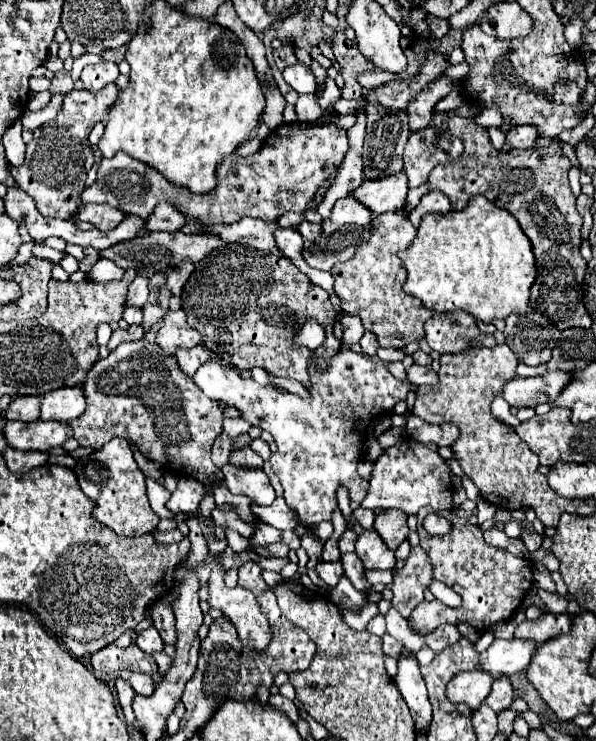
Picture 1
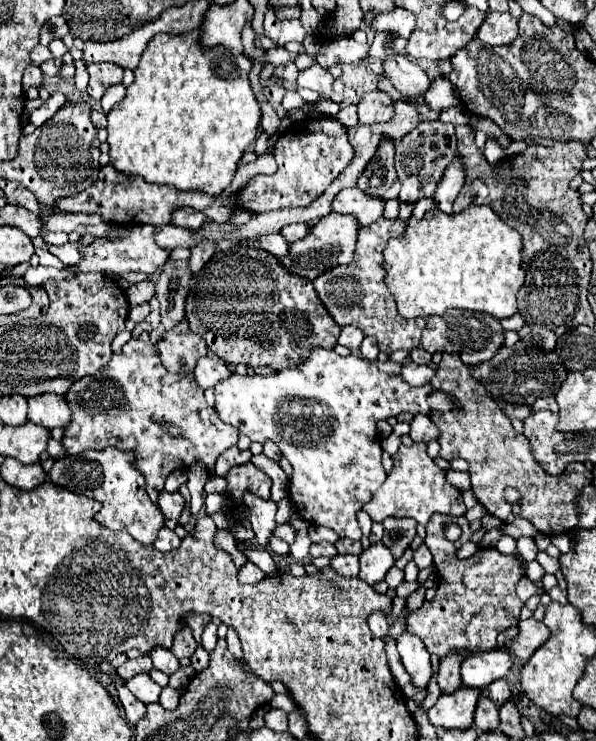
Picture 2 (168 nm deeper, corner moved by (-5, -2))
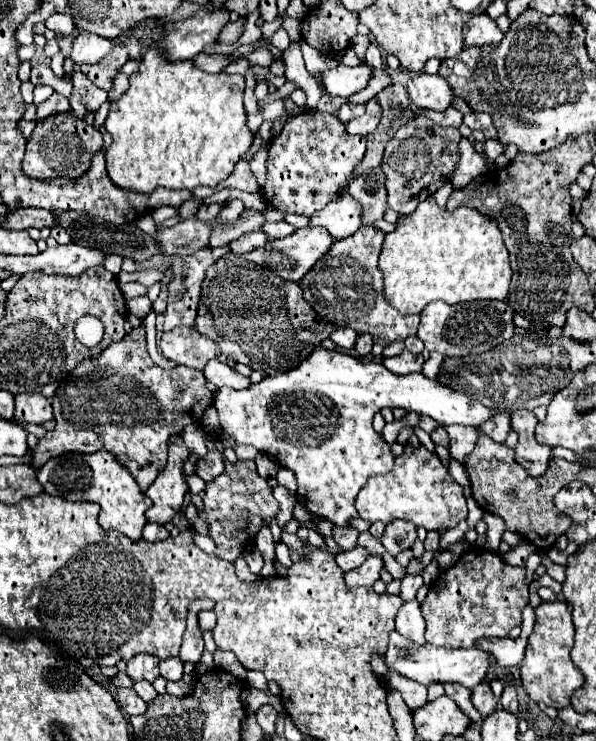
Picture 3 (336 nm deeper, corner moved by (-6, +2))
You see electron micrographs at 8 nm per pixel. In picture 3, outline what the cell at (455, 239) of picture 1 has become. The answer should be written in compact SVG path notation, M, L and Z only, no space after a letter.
M426 198L424 202L418 204L418 208L410 214L410 216L404 216L402 222L398 224L398 228L390 234L386 234L386 240L384 240L384 246L382 246L382 254L380 254L380 270L384 274L384 294L386 294L386 300L388 304L392 304L400 314L408 316L408 314L420 314L424 310L426 304L430 304L432 300L444 300L448 304L458 304L458 302L470 302L470 300L508 300L508 290L510 290L510 280L512 280L512 268L510 268L510 258L508 258L508 250L506 250L506 244L502 240L502 234L498 230L498 224L488 218L488 216L482 216L478 210L470 210L468 206L462 206L462 208L456 208L454 212L448 212L448 210L440 210L436 206L436 202L432 198Z

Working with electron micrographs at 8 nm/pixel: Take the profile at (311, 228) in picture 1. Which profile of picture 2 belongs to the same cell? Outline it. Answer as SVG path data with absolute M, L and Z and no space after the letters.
M289 224L285 228L281 228L281 236L287 240L287 242L295 242L297 238L305 238L309 226L307 224Z

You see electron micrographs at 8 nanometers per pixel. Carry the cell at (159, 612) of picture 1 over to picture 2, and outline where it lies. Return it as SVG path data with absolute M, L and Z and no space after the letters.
M187 626L181 628L179 634L175 636L175 642L173 642L171 652L173 652L177 658L191 658L193 652L195 652L195 648L197 648L197 642L195 642L191 630L189 630Z

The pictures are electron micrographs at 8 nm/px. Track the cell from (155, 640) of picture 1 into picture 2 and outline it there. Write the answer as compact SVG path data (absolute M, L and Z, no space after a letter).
M151 650L151 660L153 660L153 666L161 672L165 672L167 676L171 676L177 668L179 668L179 660L173 656L171 650Z

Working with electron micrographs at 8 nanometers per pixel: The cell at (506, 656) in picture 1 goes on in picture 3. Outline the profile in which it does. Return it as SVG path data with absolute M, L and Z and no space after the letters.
M396 630L390 634L390 644L388 644L388 652L386 652L386 666L392 670L398 670L400 674L422 682L424 686L428 686L430 682L458 682L466 688L474 688L480 682L486 680L488 668L492 664L492 656L484 654L484 650L480 648L436 648L432 644L424 644L424 646L414 646L412 642L408 642L406 638L402 638Z

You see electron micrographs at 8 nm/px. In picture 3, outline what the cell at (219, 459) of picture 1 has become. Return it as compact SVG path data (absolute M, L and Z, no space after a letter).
M218 450L208 452L206 458L196 464L196 474L206 482L210 482L218 474L222 474L222 470L224 470L224 454Z

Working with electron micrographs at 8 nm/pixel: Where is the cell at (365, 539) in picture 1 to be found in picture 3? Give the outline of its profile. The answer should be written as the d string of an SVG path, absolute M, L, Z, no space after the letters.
M370 556L360 568L346 572L346 584L348 586L372 586L384 568L384 562L380 556Z

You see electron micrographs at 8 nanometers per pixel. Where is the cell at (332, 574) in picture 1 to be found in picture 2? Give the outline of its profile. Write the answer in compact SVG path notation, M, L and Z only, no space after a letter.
M343 554L343 556L333 556L331 558L331 568L341 574L341 576L349 576L355 578L359 574L359 556L353 554Z

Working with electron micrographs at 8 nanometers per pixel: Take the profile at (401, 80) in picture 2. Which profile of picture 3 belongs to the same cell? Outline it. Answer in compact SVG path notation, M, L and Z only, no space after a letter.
M420 74L412 76L408 80L408 96L410 100L420 106L420 108L430 108L430 110L446 110L454 98L452 88L448 82L444 82L440 76L430 76L430 74Z

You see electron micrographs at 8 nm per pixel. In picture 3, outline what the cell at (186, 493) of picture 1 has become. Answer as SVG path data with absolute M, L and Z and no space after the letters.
M174 438L174 442L170 444L170 458L166 468L160 472L156 482L152 482L152 486L146 490L146 496L154 502L152 508L146 512L150 522L168 524L182 510L184 494L188 490L184 480L183 463L189 454L182 438Z

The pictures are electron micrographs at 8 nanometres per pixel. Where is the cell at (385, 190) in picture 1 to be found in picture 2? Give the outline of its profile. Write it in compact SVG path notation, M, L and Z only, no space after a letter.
M345 188L335 196L331 210L335 214L351 214L359 226L369 226L383 216L383 206L385 202L381 198L367 198L367 194L357 188Z

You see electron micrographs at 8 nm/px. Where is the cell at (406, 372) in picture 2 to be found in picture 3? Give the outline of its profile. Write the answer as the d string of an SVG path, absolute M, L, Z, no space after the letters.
M404 350L402 354L398 356L392 356L392 358L384 358L382 362L388 370L392 370L394 374L410 374L410 372L422 372L422 364L424 364L424 358L422 354L412 354L408 350Z

